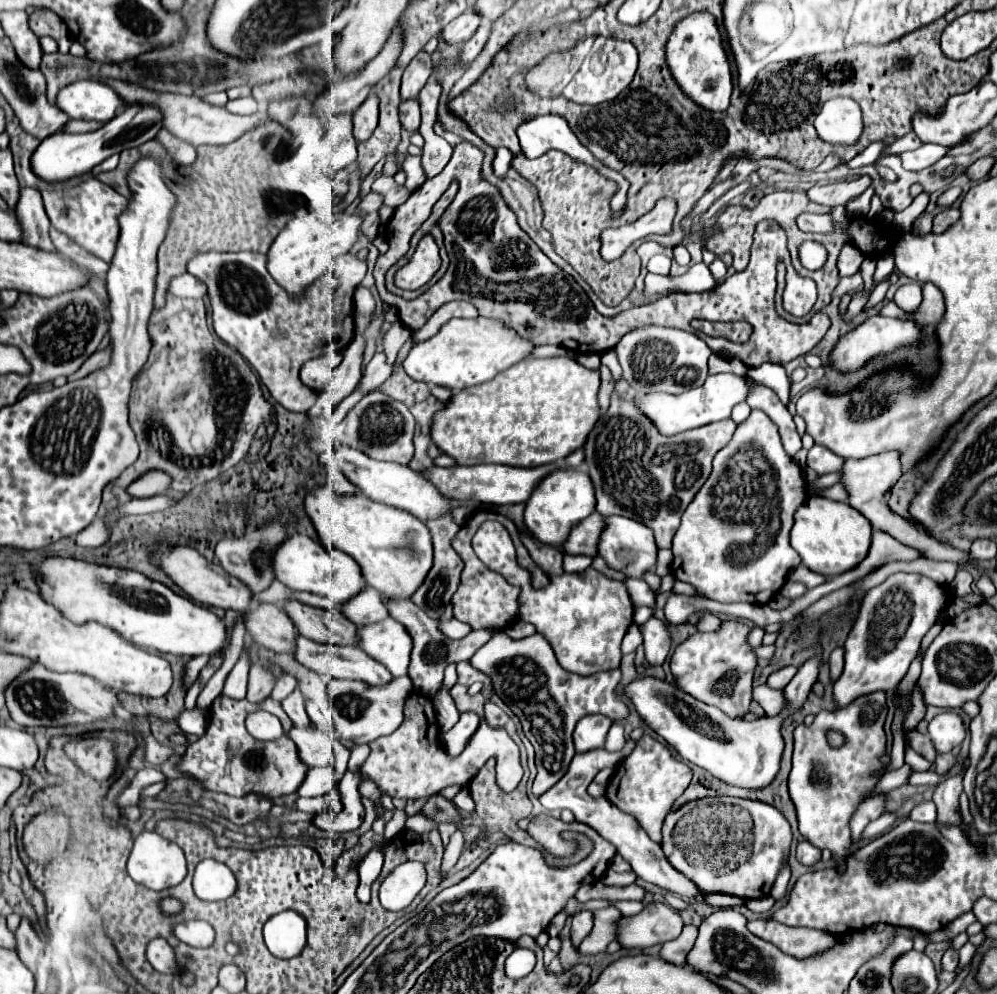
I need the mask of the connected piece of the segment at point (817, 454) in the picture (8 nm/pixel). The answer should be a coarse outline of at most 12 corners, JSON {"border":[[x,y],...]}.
{"border":[[813,446],[807,466],[817,474],[843,468],[843,458],[823,446]]}

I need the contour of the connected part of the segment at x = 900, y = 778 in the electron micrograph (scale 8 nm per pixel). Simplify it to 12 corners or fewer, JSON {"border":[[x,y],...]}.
{"border":[[901,766],[887,772],[875,790],[883,794],[887,790],[901,788],[909,782],[911,766]]}

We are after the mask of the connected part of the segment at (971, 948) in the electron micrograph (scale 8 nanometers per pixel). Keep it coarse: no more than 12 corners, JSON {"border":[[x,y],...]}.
{"border":[[967,942],[958,950],[957,974],[970,962],[976,947]]}

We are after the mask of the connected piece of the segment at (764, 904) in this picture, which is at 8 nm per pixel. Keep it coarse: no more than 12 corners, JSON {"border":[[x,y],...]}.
{"border":[[772,896],[745,900],[751,912],[769,912],[775,904]]}

